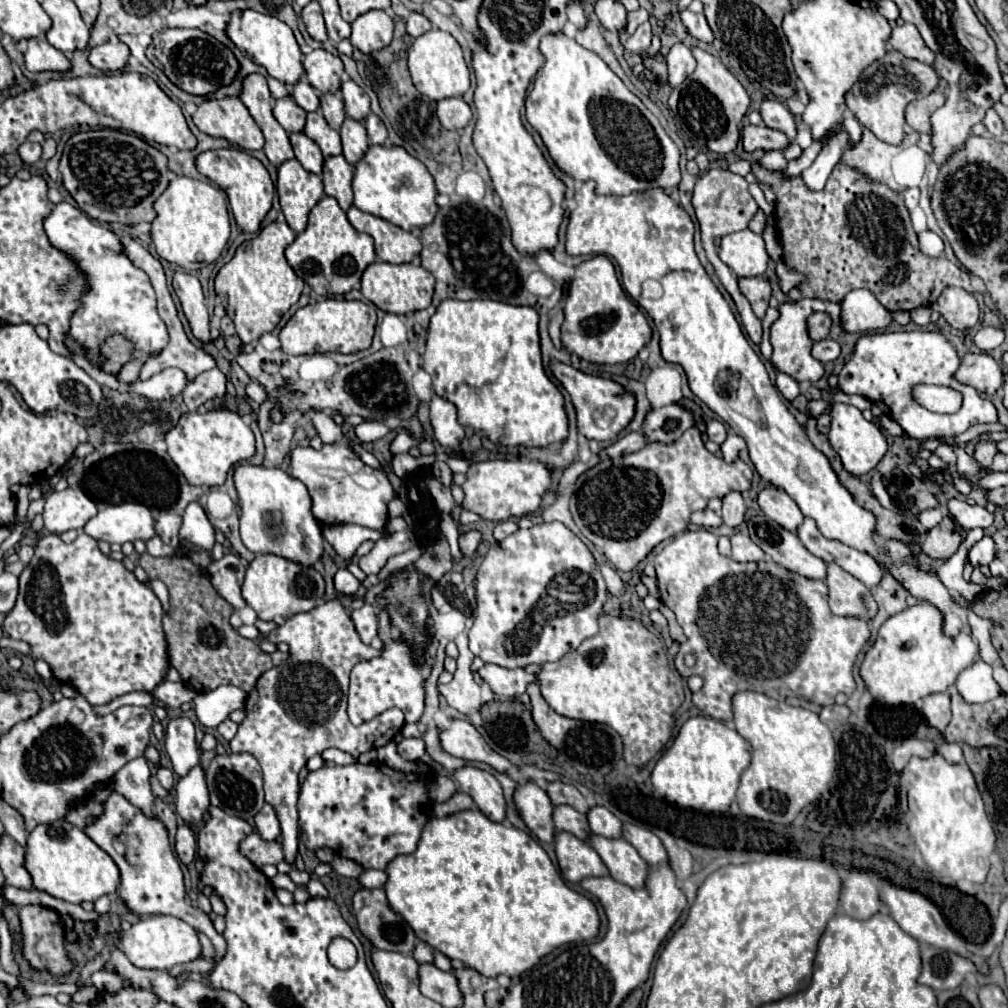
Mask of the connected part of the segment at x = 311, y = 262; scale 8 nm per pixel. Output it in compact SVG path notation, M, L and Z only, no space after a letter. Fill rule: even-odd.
M323 196L311 210L307 228L293 240L293 244L287 246L285 258L295 274L305 280L317 294L335 296L357 288L365 268L375 262L377 254L373 250L373 238L369 234L357 232L349 224L335 198Z

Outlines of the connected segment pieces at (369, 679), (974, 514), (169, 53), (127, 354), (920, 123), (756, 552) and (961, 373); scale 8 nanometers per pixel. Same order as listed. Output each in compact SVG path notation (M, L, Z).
M385 610L379 612L379 636L385 642L385 650L379 658L359 662L351 672L349 686L349 720L353 724L363 724L387 708L401 708L405 722L419 722L423 714L423 678L421 668L415 666L411 658L411 648L403 638L393 638L389 616Z
M951 498L947 502L947 510L949 510L949 516L953 518L953 522L963 530L973 530L973 528L987 530L993 522L993 514L989 514L983 506L977 506L977 504L969 506L963 500Z
M167 28L155 34L153 44L147 48L147 58L163 70L175 86L193 96L207 96L221 86L229 86L239 72L239 62L225 44L201 30L189 28Z
M121 336L107 338L105 344L103 344L103 356L107 358L103 370L105 370L107 374L117 374L119 368L121 368L125 362L131 360L131 352L133 352L133 344L127 342L125 338L121 338Z
M931 92L929 96L921 100L913 100L905 110L907 124L917 130L919 134L931 134L931 112L935 112L939 106L945 104L945 96L941 92Z
M735 532L731 536L731 546L733 546L731 558L737 562L761 562L761 560L765 560L765 552L747 534Z
M969 352L961 358L961 368L957 368L957 380L961 384L973 386L977 392L991 396L1003 384L1003 372L999 362L989 354Z

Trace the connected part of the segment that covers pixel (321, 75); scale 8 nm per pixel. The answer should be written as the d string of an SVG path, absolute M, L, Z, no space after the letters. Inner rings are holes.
M319 48L305 56L303 66L307 70L307 80L319 92L337 92L341 88L341 78L345 66L339 56L329 54L327 50Z

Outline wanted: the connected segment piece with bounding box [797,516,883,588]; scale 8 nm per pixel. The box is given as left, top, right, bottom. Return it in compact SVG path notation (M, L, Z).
M809 516L803 518L801 526L797 528L797 536L813 556L841 566L845 572L849 572L851 576L861 580L867 588L875 588L881 582L883 570L873 560L873 556L869 556L867 552L855 550L855 548L851 548L839 540L825 538L819 532L813 518L809 518Z

